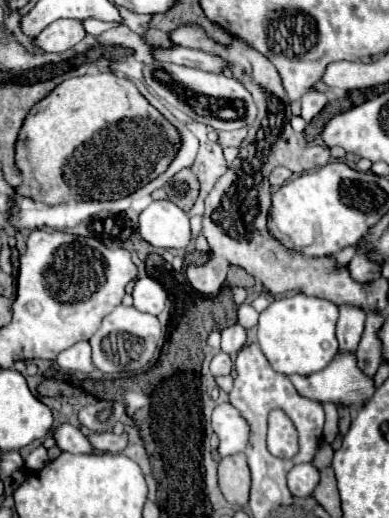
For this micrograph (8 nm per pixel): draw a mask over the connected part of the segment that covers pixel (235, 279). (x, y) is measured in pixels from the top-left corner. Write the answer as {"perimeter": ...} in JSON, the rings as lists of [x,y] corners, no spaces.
{"perimeter":[[[231,266],[229,274],[227,274],[227,286],[241,286],[241,288],[253,288],[255,280],[251,274],[247,274],[243,268],[239,266]]]}

